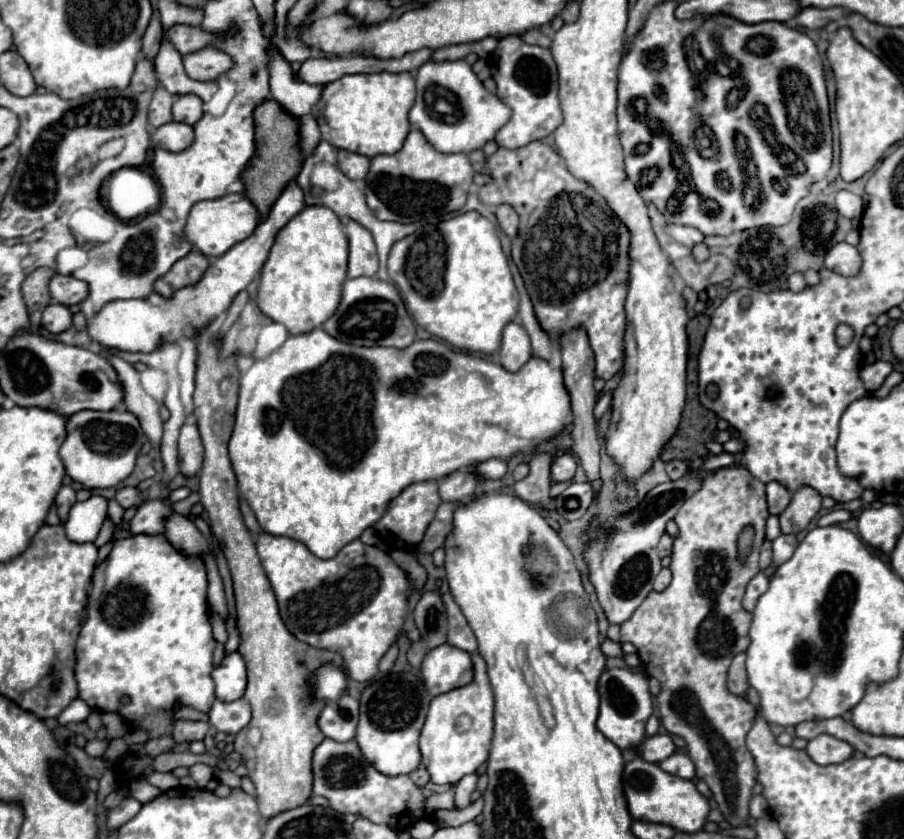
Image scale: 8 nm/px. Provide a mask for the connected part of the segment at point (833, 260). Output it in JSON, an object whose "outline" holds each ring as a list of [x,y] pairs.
{"outline":[[[847,242],[835,244],[825,256],[825,268],[841,274],[841,276],[855,276],[861,266],[861,256],[855,246]]]}

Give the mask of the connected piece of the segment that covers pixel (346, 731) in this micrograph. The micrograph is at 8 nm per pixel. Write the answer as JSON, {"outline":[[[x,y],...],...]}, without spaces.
{"outline":[[[347,694],[341,700],[327,704],[319,714],[317,724],[327,738],[337,742],[349,742],[355,738],[357,716],[359,716],[359,702]]]}

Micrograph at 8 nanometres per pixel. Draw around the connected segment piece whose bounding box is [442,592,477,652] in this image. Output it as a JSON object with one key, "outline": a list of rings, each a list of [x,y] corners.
{"outline":[[[449,592],[442,594],[442,598],[447,608],[447,642],[451,646],[465,650],[465,652],[477,652],[477,640],[475,640],[475,636],[465,620],[465,616],[461,614],[461,608],[457,606]]]}

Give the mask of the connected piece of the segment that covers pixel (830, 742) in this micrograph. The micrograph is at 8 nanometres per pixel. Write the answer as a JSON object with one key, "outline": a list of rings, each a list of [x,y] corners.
{"outline":[[[821,734],[821,736],[807,742],[805,752],[809,754],[809,758],[813,762],[827,766],[827,764],[845,762],[847,758],[851,758],[853,746],[849,746],[847,742],[841,742],[837,738],[829,738],[829,734]]]}

